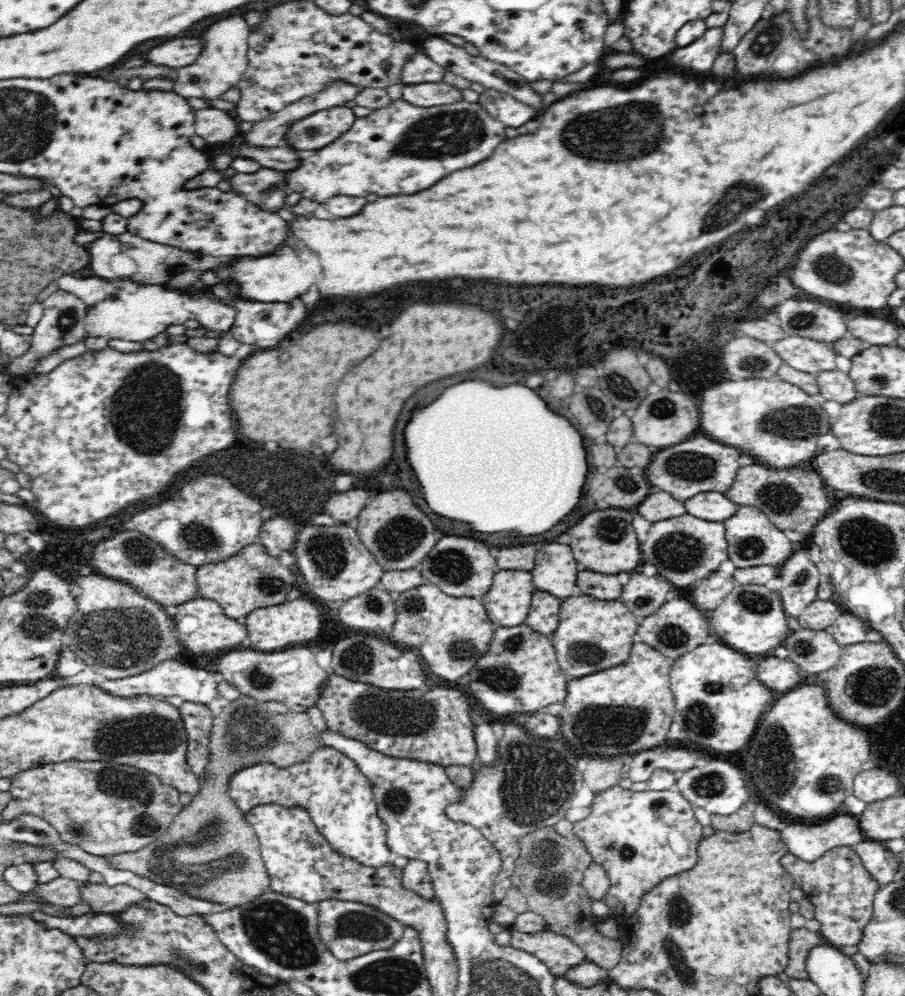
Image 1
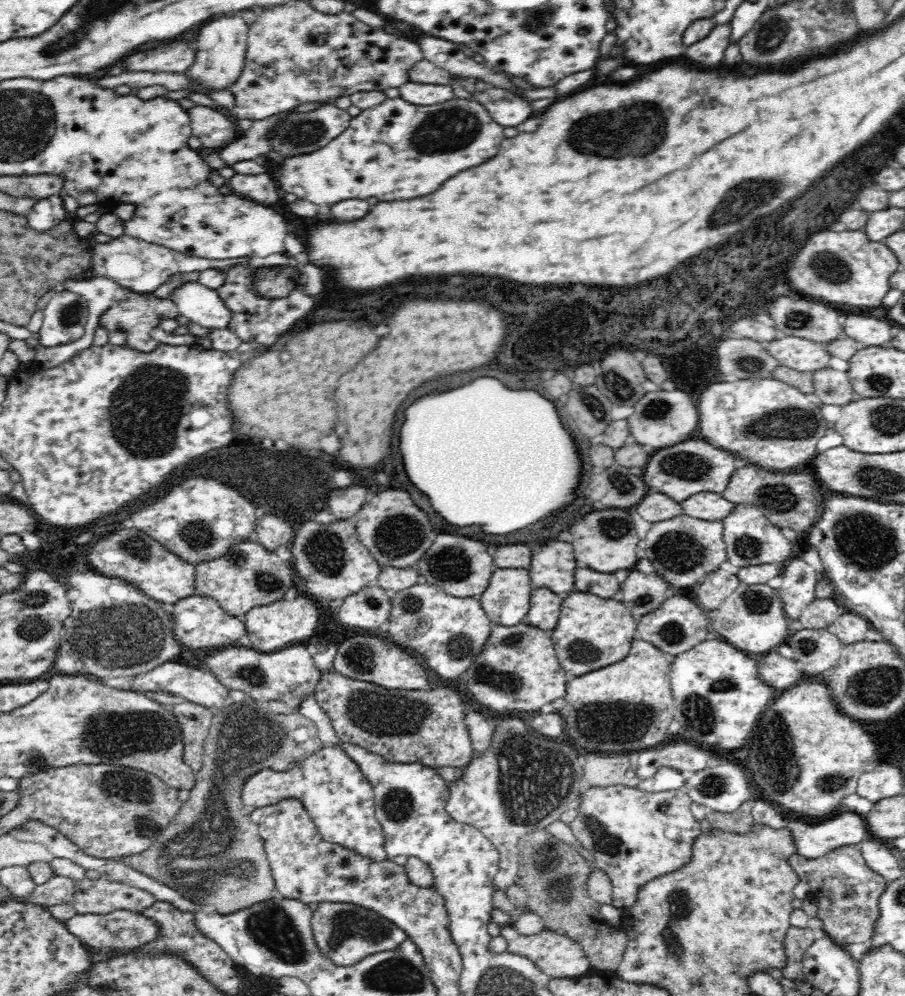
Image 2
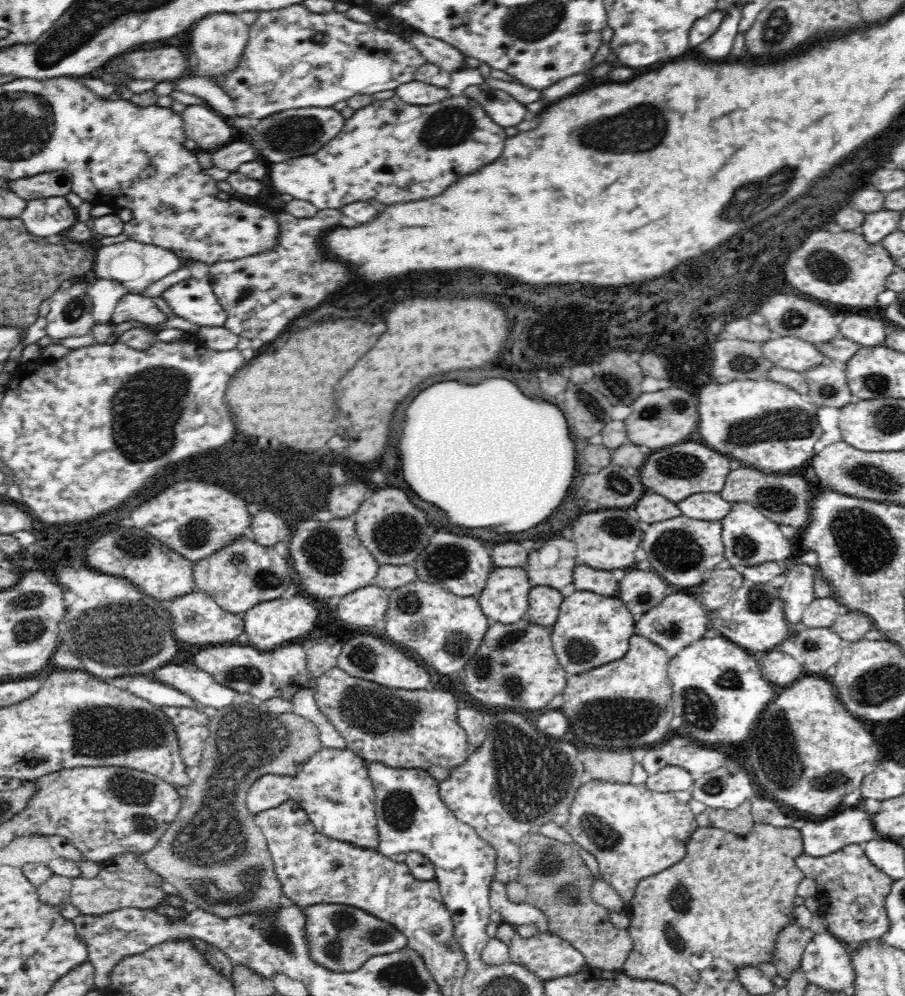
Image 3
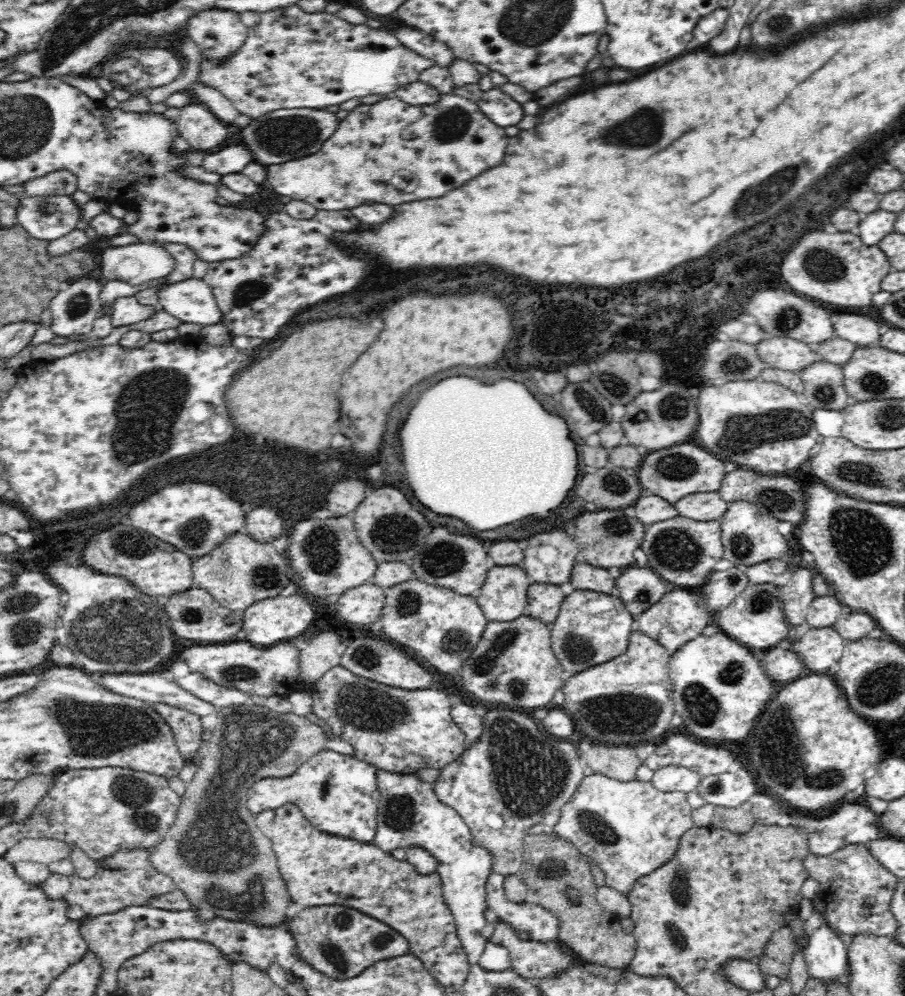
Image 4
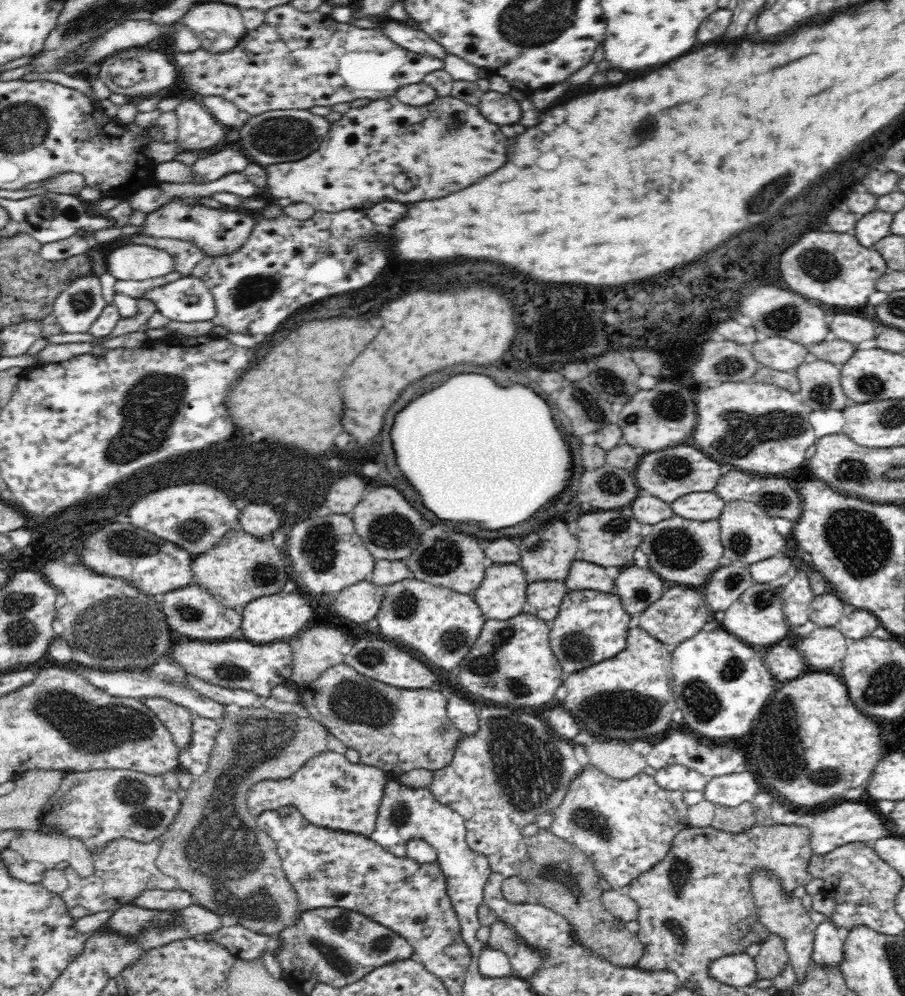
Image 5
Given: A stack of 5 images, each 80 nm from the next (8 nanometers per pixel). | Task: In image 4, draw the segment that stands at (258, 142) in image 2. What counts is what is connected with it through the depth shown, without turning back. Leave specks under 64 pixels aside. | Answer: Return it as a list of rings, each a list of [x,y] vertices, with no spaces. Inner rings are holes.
[[[244,145],[227,146],[209,153],[200,166],[208,172],[220,176],[232,173],[241,173],[248,163],[254,162],[250,151]]]

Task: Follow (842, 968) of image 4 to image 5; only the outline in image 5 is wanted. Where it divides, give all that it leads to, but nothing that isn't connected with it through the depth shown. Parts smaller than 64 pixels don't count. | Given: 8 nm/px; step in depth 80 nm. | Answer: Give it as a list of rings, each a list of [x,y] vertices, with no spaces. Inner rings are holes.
[[[828,919],[818,924],[814,938],[813,962],[818,962],[818,965],[824,967],[838,967],[848,934],[848,930],[838,928]]]

